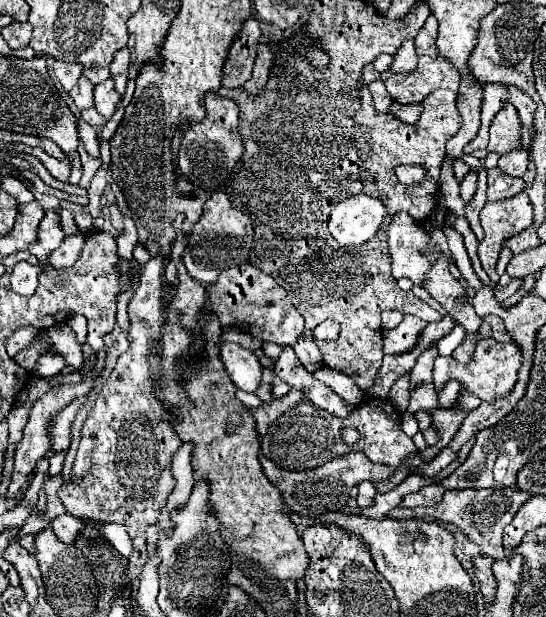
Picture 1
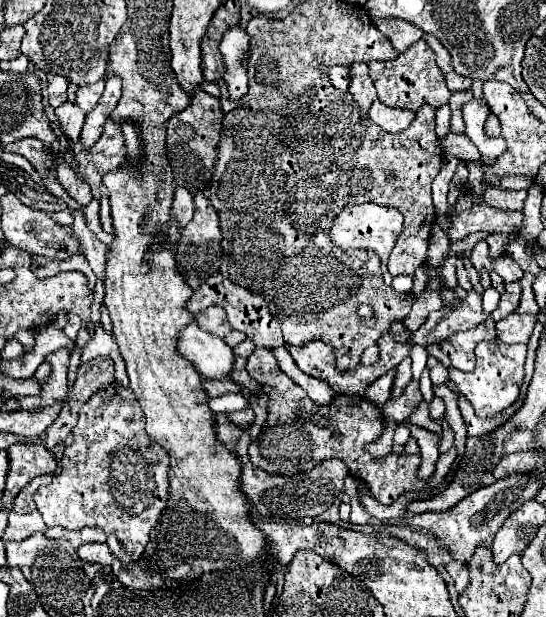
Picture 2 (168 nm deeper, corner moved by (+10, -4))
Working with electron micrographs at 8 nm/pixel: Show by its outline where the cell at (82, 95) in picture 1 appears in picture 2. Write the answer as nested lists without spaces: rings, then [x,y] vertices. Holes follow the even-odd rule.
[[[65,101],[61,107],[55,109],[55,115],[57,115],[57,119],[59,119],[59,127],[61,127],[63,135],[69,139],[67,151],[73,151],[73,149],[75,149],[75,143],[77,143],[77,139],[79,139],[79,131],[81,131],[85,113],[83,113],[77,105]]]

